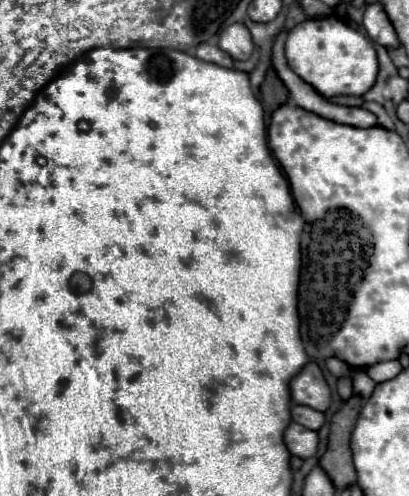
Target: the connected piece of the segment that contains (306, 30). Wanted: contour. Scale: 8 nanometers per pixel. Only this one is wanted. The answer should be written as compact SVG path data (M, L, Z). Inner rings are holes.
M338 18L304 20L296 24L286 38L286 60L290 68L312 84L322 96L362 96L378 74L378 58L370 40Z

